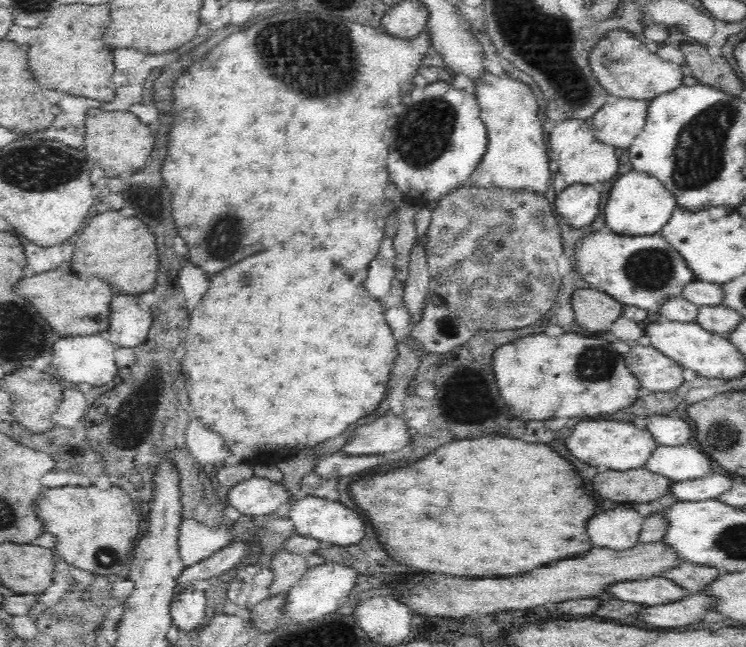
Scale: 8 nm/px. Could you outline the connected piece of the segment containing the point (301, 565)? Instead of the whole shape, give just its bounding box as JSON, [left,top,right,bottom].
[267,548,308,598]

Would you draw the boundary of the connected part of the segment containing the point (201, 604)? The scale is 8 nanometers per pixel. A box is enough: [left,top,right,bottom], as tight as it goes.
[170,591,206,630]

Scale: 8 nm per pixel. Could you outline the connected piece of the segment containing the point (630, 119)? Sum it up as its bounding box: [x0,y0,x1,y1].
[591,98,649,148]

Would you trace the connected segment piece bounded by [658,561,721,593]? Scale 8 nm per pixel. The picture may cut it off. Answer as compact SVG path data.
M682 561L680 565L661 570L659 576L671 580L676 586L681 586L691 592L706 590L707 586L719 574L720 570L708 565L694 564Z

